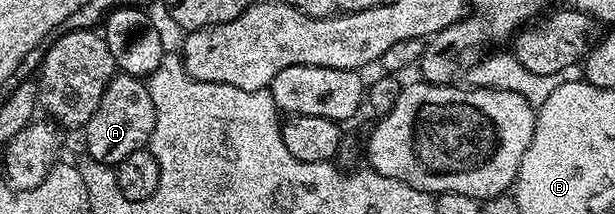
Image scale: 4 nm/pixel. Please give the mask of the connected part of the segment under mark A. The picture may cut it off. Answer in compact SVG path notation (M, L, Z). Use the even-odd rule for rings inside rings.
M115 73L108 88L104 88L104 96L100 96L96 112L92 112L92 120L88 120L84 127L89 161L117 167L119 162L132 156L132 152L143 149L149 143L155 124L156 108L152 104L149 85L131 74Z

